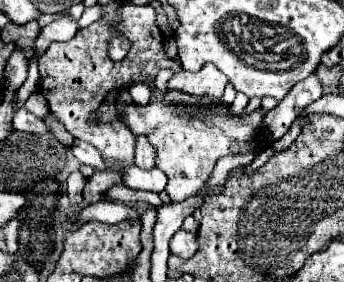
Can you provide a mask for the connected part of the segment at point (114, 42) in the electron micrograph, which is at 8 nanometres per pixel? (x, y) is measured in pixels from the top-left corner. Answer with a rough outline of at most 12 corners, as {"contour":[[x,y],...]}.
{"contour":[[114,35],[108,43],[108,57],[118,63],[126,57],[130,41]]}

